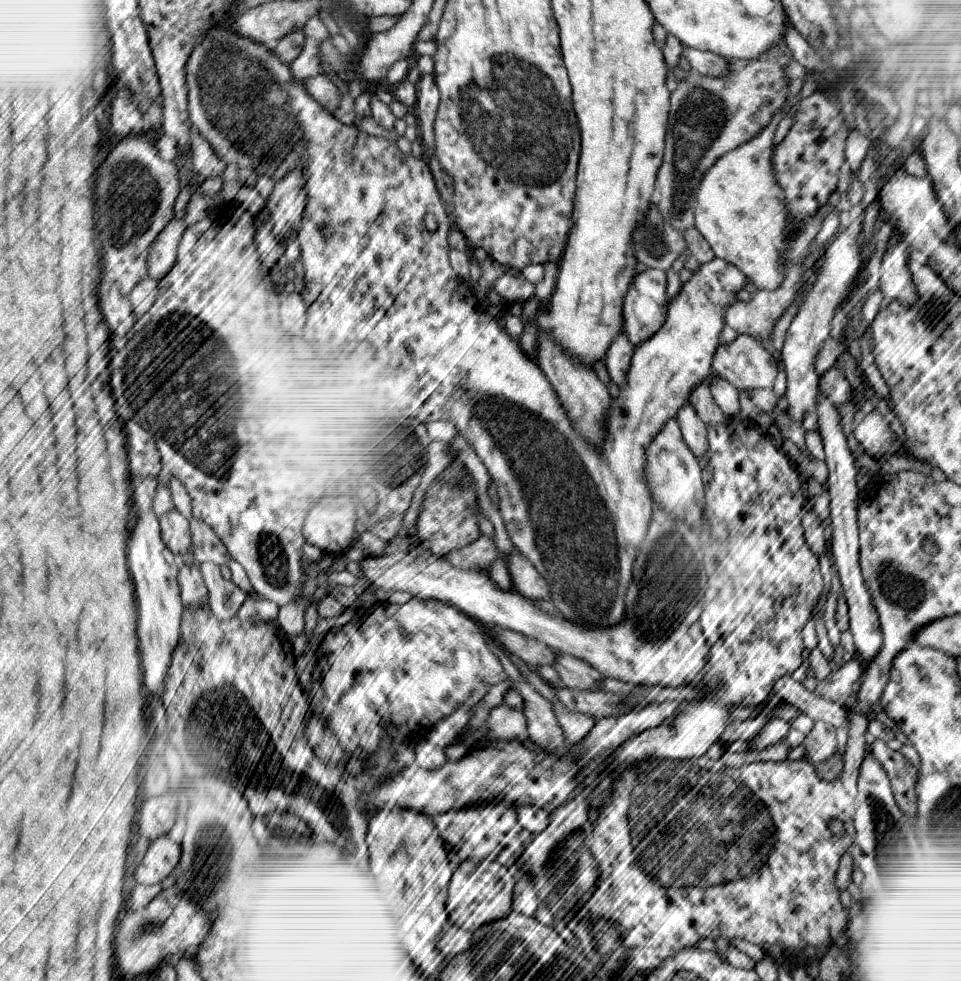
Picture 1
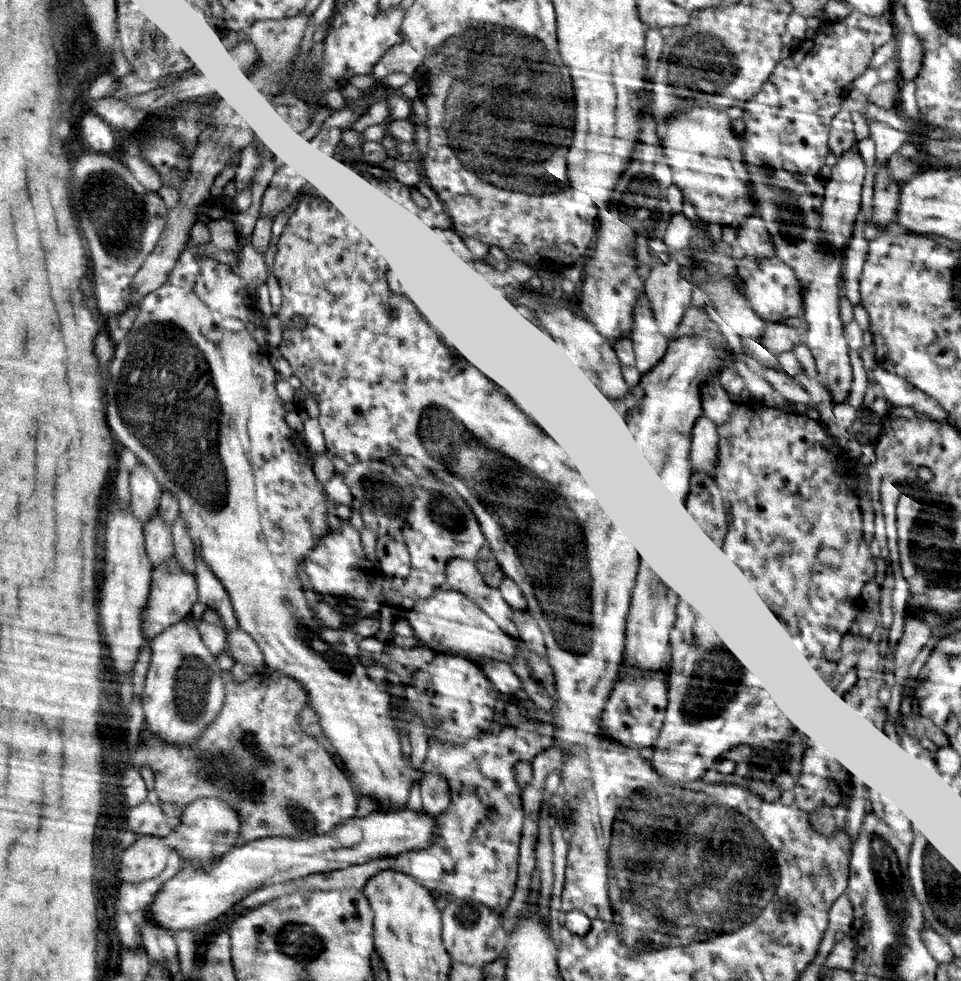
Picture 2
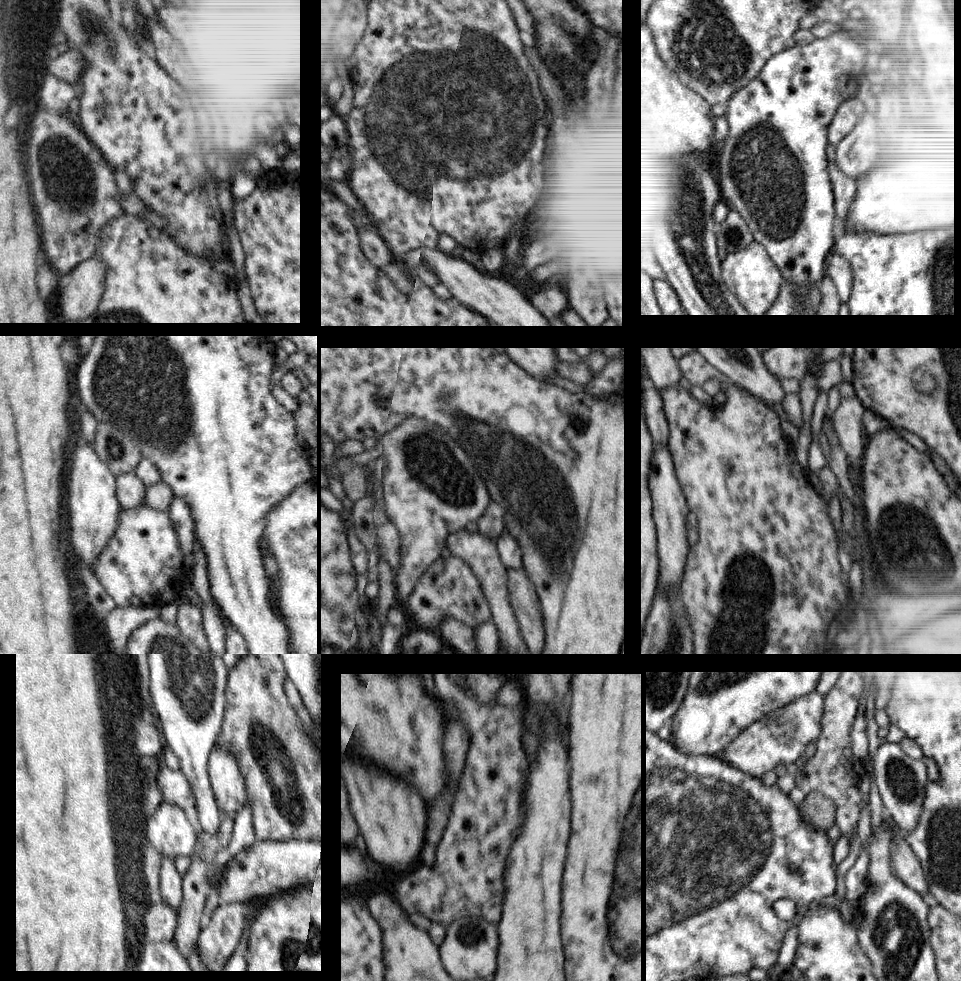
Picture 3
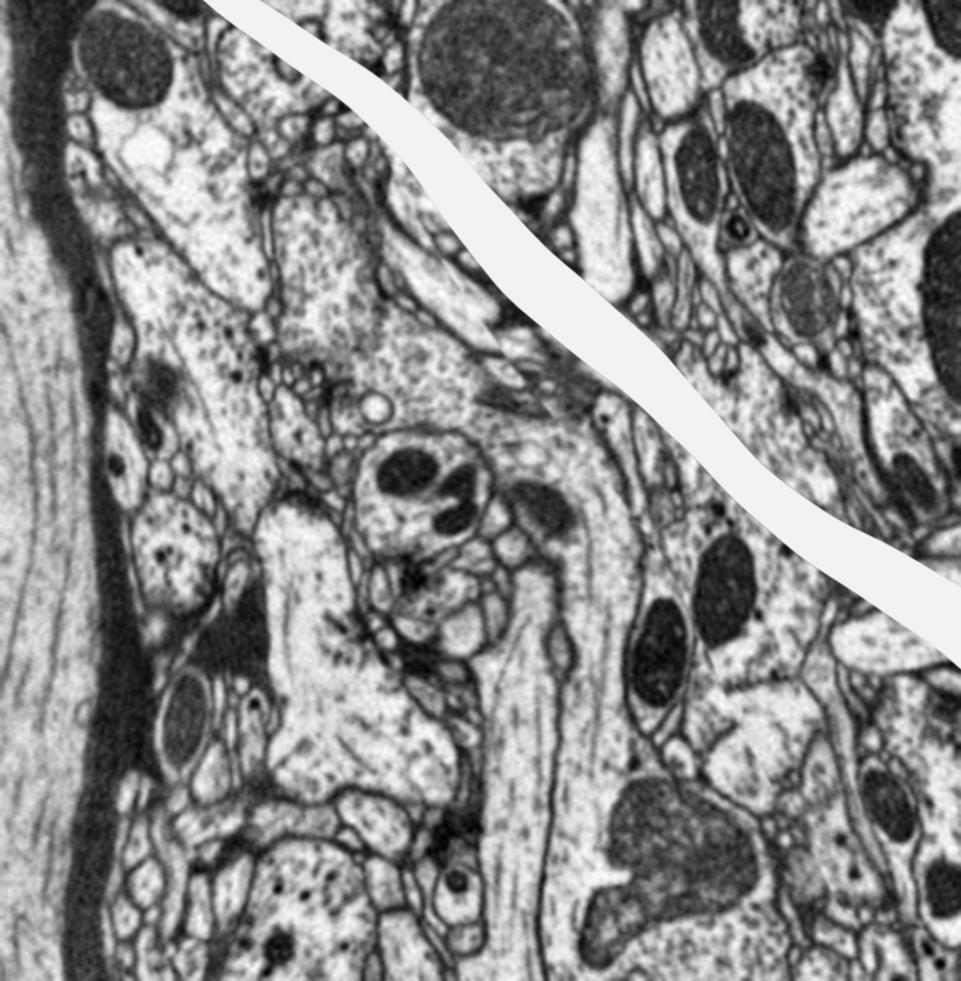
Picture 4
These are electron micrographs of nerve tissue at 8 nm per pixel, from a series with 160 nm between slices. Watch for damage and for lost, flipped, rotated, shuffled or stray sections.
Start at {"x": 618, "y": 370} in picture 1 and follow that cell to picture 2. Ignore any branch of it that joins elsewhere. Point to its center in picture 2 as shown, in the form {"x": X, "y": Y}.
{"x": 649, "y": 344}

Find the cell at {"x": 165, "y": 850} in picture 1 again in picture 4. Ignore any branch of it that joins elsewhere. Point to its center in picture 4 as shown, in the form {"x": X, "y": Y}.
{"x": 147, "y": 881}

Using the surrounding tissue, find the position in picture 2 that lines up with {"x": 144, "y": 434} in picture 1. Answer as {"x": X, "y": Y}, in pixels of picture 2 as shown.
{"x": 139, "y": 459}

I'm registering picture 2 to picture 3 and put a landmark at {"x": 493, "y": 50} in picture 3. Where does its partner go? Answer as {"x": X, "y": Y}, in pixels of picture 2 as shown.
{"x": 530, "y": 39}

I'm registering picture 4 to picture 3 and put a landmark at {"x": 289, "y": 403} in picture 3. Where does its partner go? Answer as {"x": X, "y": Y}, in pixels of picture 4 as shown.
{"x": 281, "y": 418}

